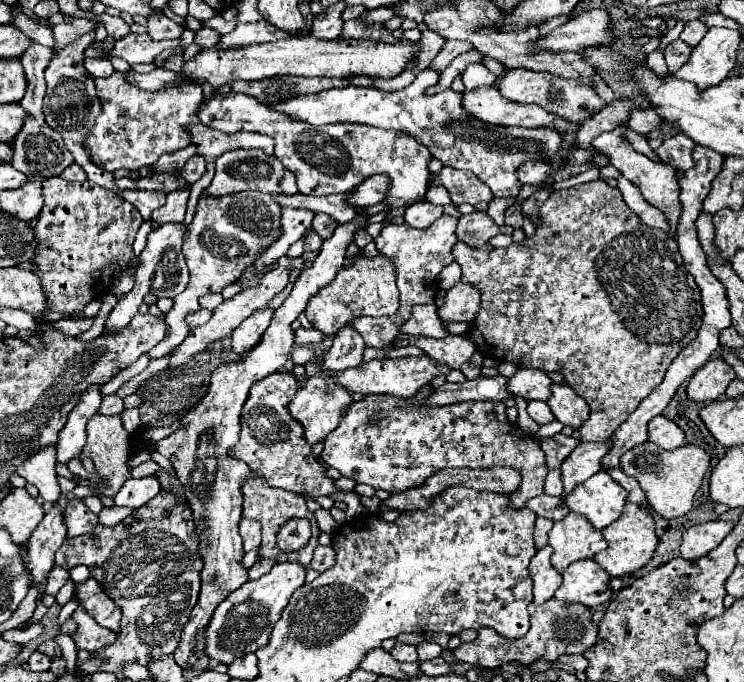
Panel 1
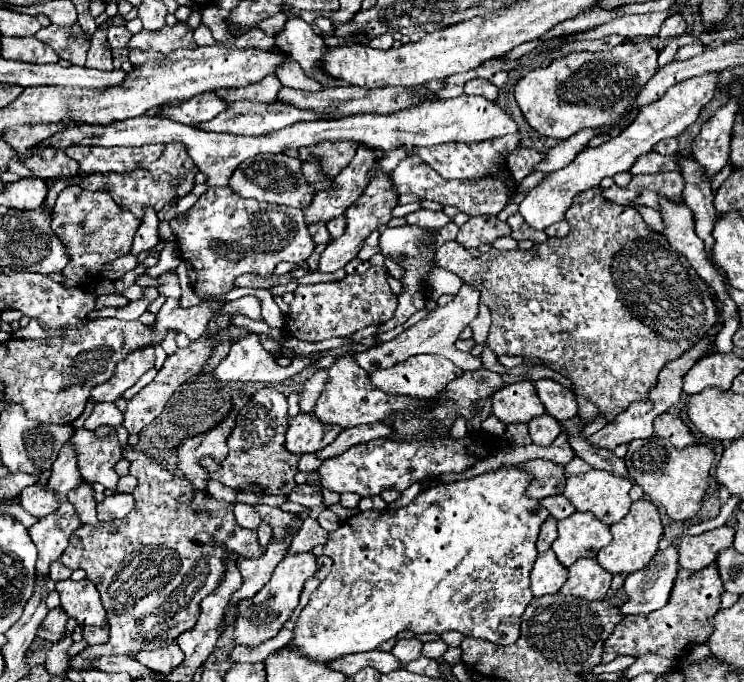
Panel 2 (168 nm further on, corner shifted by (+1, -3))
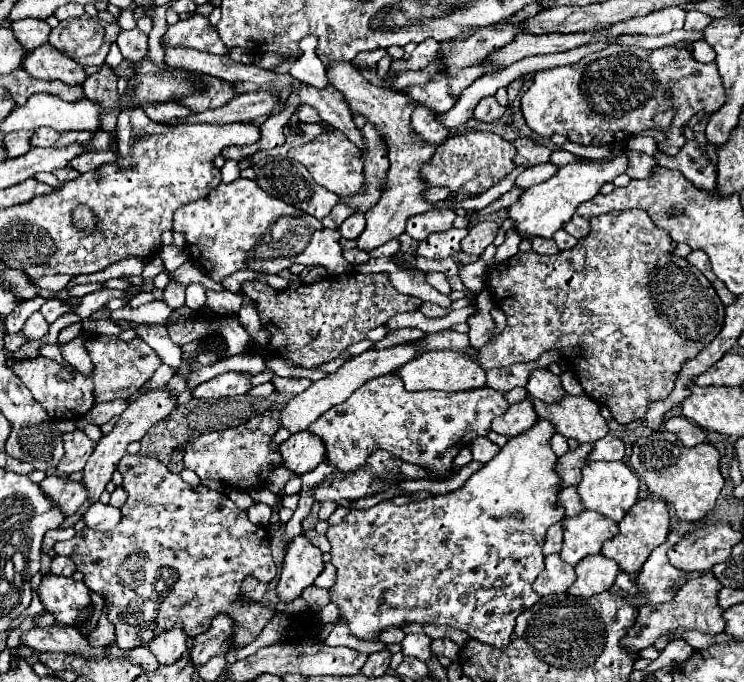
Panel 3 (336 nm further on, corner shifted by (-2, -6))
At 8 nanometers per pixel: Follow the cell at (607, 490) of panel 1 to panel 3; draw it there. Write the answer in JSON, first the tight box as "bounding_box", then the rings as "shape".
{"bounding_box":[577,461,639,521],"shape":[[[589,461],[583,469],[583,479],[577,487],[579,497],[585,505],[585,509],[603,513],[605,517],[613,519],[613,521],[621,521],[625,517],[625,513],[631,509],[631,505],[637,501],[637,493],[639,493],[639,479],[637,475],[623,463],[623,461]]]}

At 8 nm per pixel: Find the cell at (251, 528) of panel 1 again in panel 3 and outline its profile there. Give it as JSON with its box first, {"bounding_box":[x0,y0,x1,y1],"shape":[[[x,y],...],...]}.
{"bounding_box":[247,503,271,525],"shape":[[[253,503],[247,511],[249,521],[253,521],[255,525],[267,525],[269,517],[271,517],[271,507],[263,505],[263,503]]]}

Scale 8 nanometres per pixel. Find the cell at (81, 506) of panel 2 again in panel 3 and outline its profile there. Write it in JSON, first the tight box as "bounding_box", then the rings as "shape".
{"bounding_box":[83,387,177,501],"shape":[[[167,387],[163,389],[157,389],[157,391],[149,391],[145,395],[139,395],[127,409],[125,413],[117,419],[113,431],[109,435],[103,435],[95,447],[95,451],[91,453],[85,469],[83,469],[83,483],[85,487],[89,489],[89,499],[91,501],[99,501],[99,495],[105,491],[105,485],[111,481],[111,475],[113,471],[117,469],[119,465],[119,459],[125,455],[127,451],[127,445],[133,443],[133,441],[139,441],[157,421],[165,419],[173,409],[177,407],[177,401],[175,401],[175,395],[171,395],[167,391]]]}

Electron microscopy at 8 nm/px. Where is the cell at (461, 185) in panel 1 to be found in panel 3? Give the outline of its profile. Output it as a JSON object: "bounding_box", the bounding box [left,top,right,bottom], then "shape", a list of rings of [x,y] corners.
{"bounding_box":[421,133,515,195],"shape":[[[463,133],[443,141],[435,149],[431,163],[421,167],[421,173],[429,187],[439,185],[439,187],[447,187],[451,193],[477,195],[491,189],[495,183],[499,183],[515,169],[513,155],[515,155],[513,143],[501,139],[495,133]]]}

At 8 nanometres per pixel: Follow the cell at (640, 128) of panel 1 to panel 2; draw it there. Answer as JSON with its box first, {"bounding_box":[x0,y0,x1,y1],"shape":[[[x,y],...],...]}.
{"bounding_box":[520,72,720,230],"shape":[[[710,72],[670,86],[670,90],[666,90],[666,94],[658,102],[652,102],[650,106],[642,106],[634,122],[628,128],[624,128],[618,136],[614,136],[602,146],[582,150],[566,168],[548,174],[548,178],[544,178],[534,190],[530,190],[530,194],[520,202],[520,214],[524,216],[524,220],[536,230],[544,230],[550,224],[560,222],[576,194],[592,186],[598,186],[600,180],[606,176],[614,176],[618,172],[630,170],[636,158],[650,152],[654,144],[666,138],[676,138],[682,130],[686,130],[698,118],[700,110],[712,100],[718,82],[720,82],[720,72]]]}

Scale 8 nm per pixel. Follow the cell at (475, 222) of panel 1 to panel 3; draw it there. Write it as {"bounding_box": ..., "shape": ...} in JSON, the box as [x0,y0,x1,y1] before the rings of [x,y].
{"bounding_box":[461,221,499,255],"shape":[[[479,221],[479,223],[471,225],[467,237],[461,241],[461,249],[467,255],[481,255],[485,251],[485,247],[493,243],[497,231],[499,231],[497,223],[493,223],[493,221]]]}

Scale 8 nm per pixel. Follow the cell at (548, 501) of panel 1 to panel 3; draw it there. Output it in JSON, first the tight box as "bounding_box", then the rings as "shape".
{"bounding_box":[559,485,585,517],"shape":[[[569,485],[569,487],[563,487],[559,491],[559,501],[561,505],[565,507],[565,515],[567,517],[573,517],[573,515],[579,515],[585,507],[581,505],[581,499],[577,495],[577,487],[575,485]]]}

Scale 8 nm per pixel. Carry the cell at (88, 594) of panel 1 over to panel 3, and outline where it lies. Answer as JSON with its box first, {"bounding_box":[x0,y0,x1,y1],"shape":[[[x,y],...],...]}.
{"bounding_box":[37,575,91,625],"shape":[[[45,575],[37,595],[47,613],[51,613],[59,623],[73,625],[91,603],[89,589],[83,581],[73,581],[71,577]]]}

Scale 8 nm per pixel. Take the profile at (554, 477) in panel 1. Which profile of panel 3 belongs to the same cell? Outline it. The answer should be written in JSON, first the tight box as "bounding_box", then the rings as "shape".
{"bounding_box":[589,435,625,461],"shape":[[[607,435],[605,439],[597,441],[595,447],[593,447],[593,453],[589,455],[589,461],[597,461],[597,459],[603,459],[603,461],[615,461],[615,459],[623,459],[625,455],[625,445],[623,441],[619,441],[617,437],[613,435]]]}

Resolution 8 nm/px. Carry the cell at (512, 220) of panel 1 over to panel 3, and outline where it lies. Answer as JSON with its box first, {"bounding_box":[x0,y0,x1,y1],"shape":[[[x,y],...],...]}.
{"bounding_box":[533,237,559,255],"shape":[[[537,237],[537,239],[533,239],[533,251],[539,253],[539,255],[555,255],[559,249],[557,249],[557,245],[555,245],[553,239]]]}

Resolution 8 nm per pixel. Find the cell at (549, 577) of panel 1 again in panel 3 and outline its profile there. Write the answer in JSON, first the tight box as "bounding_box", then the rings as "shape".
{"bounding_box":[533,555,575,595],"shape":[[[559,555],[545,557],[545,569],[535,579],[533,591],[539,595],[553,595],[567,591],[575,581],[575,567],[561,561]]]}

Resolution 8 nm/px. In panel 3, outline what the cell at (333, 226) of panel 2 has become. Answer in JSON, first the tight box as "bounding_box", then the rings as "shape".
{"bounding_box":[339,213,365,239],"shape":[[[355,213],[339,225],[339,233],[343,239],[355,239],[363,233],[363,229],[365,229],[365,215],[363,213]]]}

